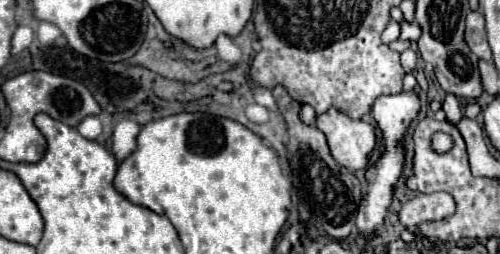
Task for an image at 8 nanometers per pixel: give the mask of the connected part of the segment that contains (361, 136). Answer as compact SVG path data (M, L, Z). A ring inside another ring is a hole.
M334 107L318 115L316 127L326 135L332 157L348 171L358 171L368 165L376 147L376 129L366 121L354 121Z

